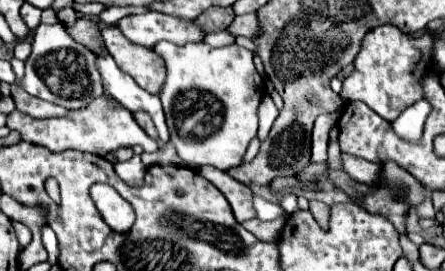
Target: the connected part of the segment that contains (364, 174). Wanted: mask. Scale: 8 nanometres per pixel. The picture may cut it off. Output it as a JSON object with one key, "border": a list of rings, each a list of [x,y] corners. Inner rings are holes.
{"border":[[[341,153],[341,163],[343,163],[343,171],[359,181],[359,183],[367,183],[367,185],[375,185],[377,183],[377,175],[379,175],[379,163],[371,163],[347,153]]]}

